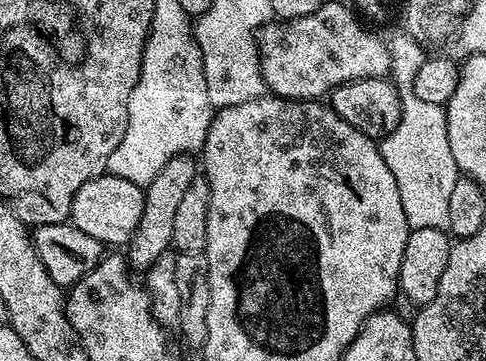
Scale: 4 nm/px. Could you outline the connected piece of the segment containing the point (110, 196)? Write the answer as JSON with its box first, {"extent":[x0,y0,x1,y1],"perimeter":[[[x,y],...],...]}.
{"extent":[68,173,145,248],"perimeter":[[[103,173],[98,178],[87,180],[79,192],[75,192],[75,200],[71,200],[71,212],[68,221],[79,232],[87,232],[87,236],[95,236],[106,247],[121,248],[133,238],[135,228],[139,228],[139,220],[143,216],[145,203],[144,189],[131,180],[123,180],[111,173]]]}

